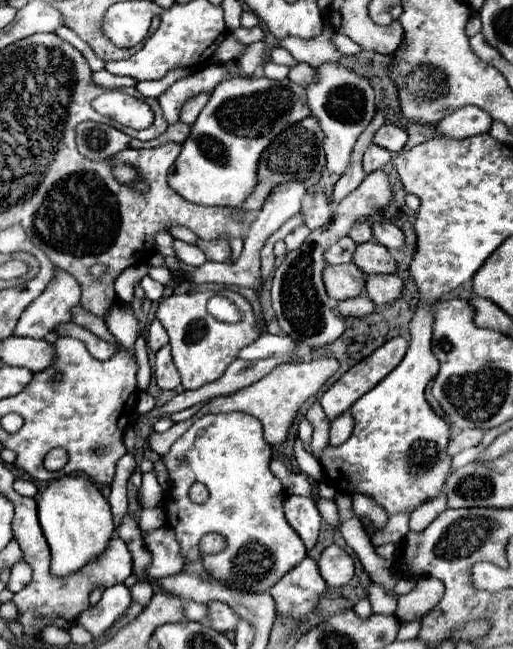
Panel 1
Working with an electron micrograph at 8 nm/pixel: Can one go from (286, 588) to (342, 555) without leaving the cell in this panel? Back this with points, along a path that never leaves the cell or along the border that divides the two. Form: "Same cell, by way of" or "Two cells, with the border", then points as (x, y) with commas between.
Two cells, with the border (317, 562), (320, 574), (322, 575), (324, 582), (326, 582), (327, 587)

